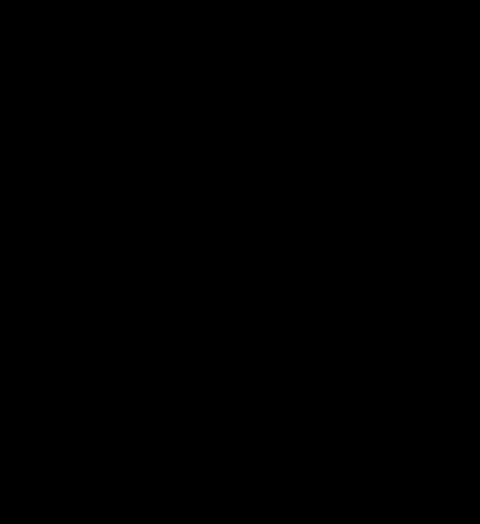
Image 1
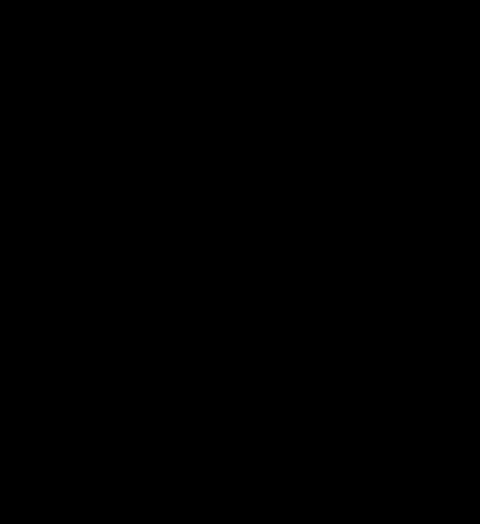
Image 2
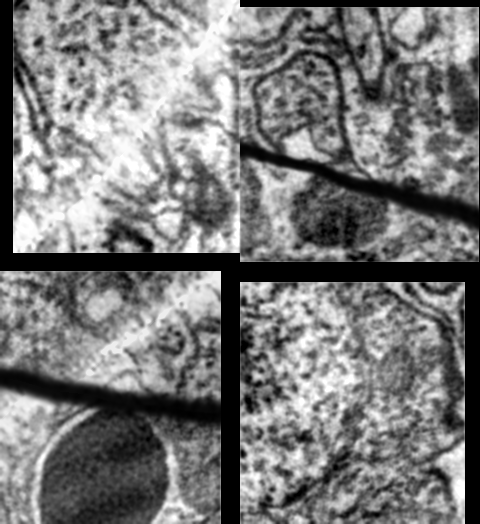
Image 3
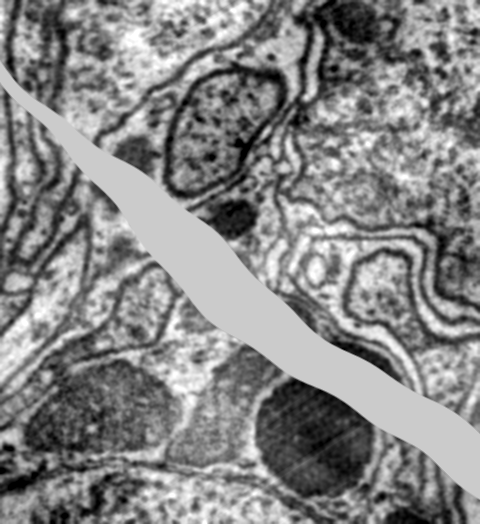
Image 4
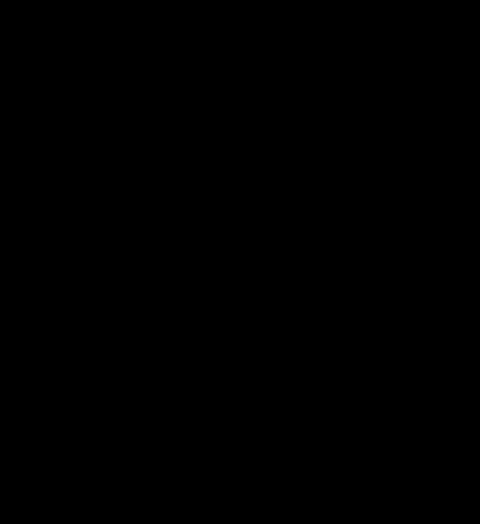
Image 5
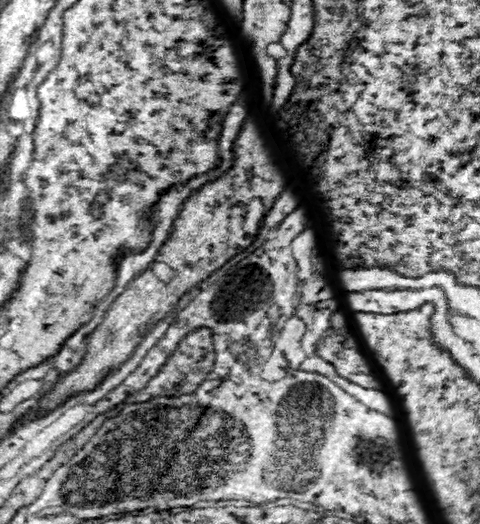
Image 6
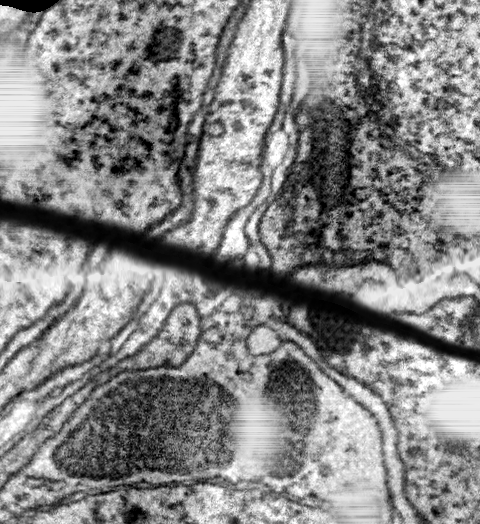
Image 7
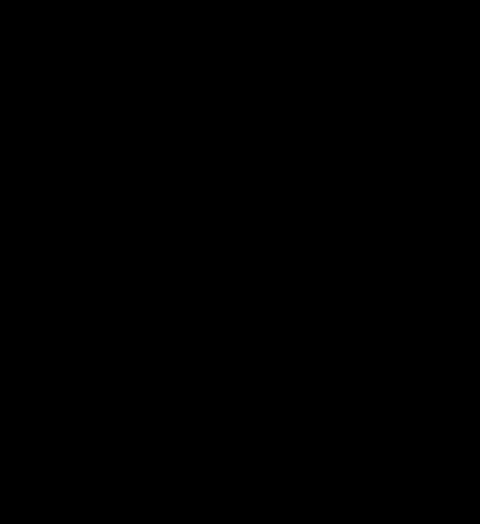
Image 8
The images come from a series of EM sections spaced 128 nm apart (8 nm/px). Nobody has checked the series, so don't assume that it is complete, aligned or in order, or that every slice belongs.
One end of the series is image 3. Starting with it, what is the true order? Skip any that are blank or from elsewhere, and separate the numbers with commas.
3, 4, 6, 7

